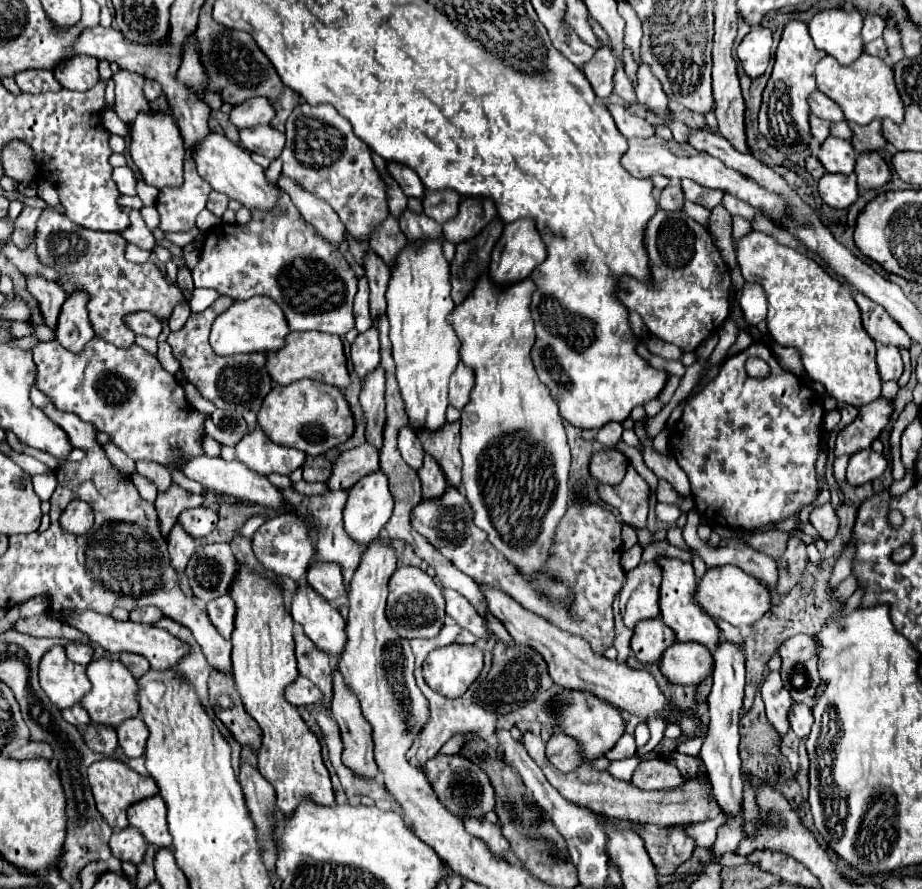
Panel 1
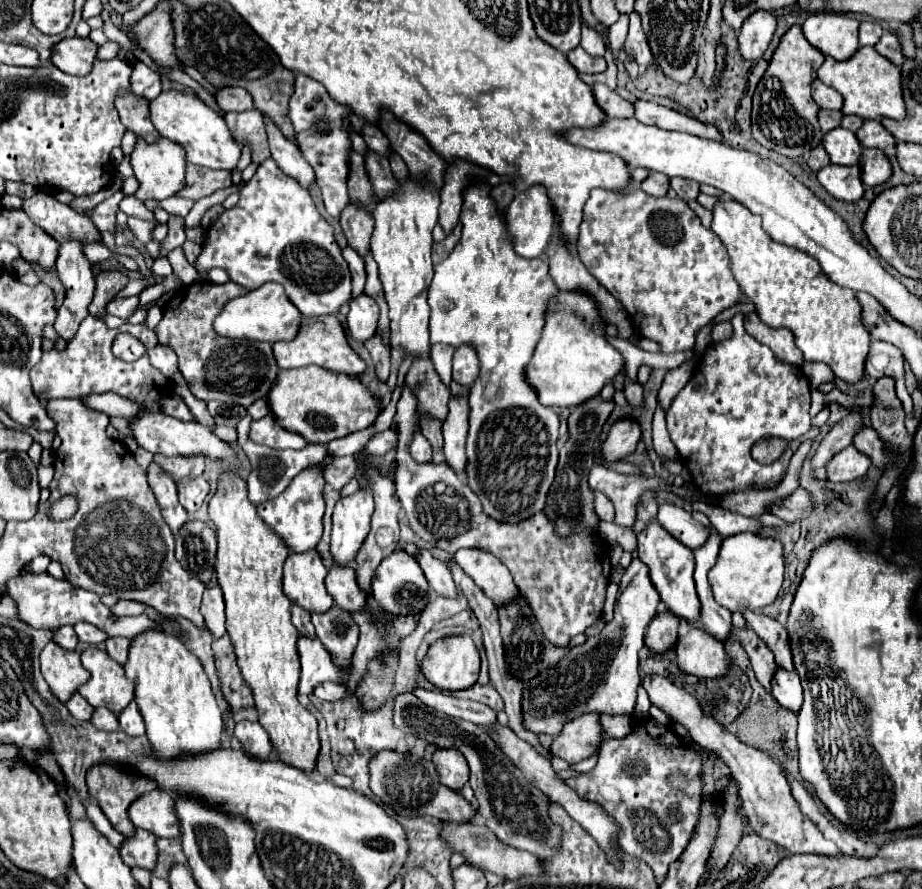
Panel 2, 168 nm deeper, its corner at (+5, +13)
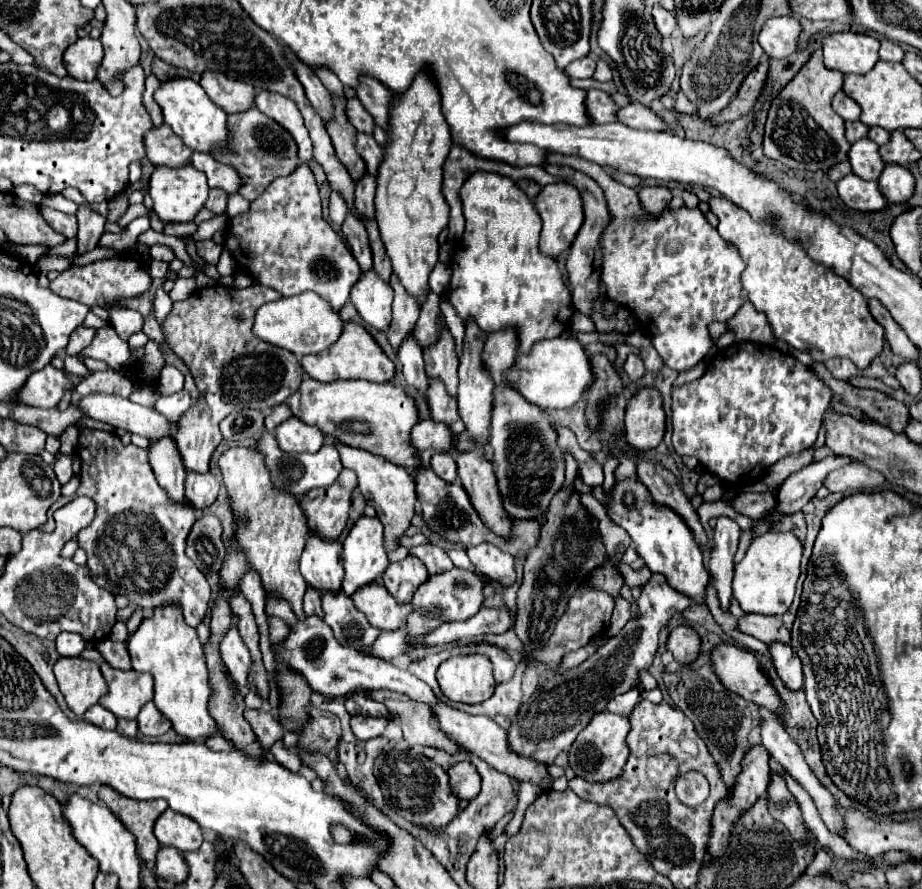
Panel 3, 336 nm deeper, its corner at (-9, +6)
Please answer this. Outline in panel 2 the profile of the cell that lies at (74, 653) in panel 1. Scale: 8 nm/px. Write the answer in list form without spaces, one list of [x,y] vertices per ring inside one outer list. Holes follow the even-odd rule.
[[[61,627],[61,629],[57,629],[55,631],[55,635],[53,635],[53,641],[57,643],[57,645],[61,645],[63,649],[75,649],[77,647],[77,643],[79,643],[79,639],[77,639],[77,633],[73,631],[73,627]]]

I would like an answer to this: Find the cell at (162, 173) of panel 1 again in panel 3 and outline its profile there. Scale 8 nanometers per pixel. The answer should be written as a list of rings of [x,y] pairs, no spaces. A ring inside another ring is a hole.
[[[187,164],[185,168],[155,168],[151,174],[151,182],[149,182],[149,194],[153,198],[153,208],[157,212],[157,216],[165,222],[165,224],[187,224],[193,222],[197,212],[205,206],[207,200],[207,180],[203,180],[201,172],[195,172],[195,168],[191,168],[191,164]]]

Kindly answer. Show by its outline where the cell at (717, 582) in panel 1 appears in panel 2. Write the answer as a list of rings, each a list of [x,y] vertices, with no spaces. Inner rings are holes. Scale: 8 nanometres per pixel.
[[[739,533],[723,539],[717,563],[709,571],[709,585],[715,601],[729,611],[759,611],[775,601],[783,585],[783,569],[785,561],[779,541],[763,535]]]

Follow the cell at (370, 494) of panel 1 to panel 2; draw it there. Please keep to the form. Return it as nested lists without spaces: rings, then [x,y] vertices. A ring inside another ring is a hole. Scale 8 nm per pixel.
[[[365,485],[349,497],[337,501],[333,511],[331,555],[337,565],[347,565],[357,555],[357,549],[369,533],[369,519],[373,515],[373,491]]]

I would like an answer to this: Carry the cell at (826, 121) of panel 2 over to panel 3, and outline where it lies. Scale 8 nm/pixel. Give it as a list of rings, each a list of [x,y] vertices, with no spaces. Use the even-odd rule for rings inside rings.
[[[847,122],[845,128],[847,128],[847,140],[851,144],[857,142],[857,140],[861,140],[861,138],[865,138],[867,132],[869,132],[869,126],[863,126],[861,122]]]

